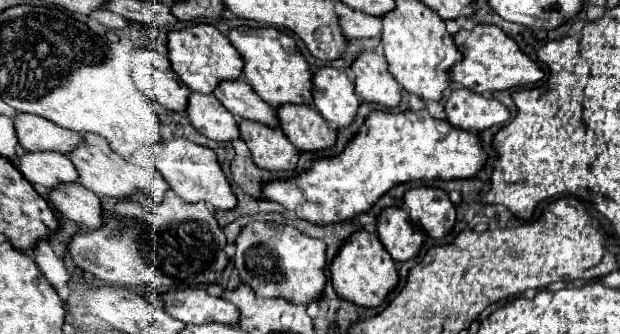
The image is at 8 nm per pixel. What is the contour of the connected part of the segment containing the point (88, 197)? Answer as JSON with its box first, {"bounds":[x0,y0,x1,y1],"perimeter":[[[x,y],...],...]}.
{"bounds":[51,183,103,231],"perimeter":[[[79,183],[53,189],[51,201],[61,215],[65,215],[75,223],[81,223],[81,227],[89,231],[95,231],[103,225],[101,199]]]}

